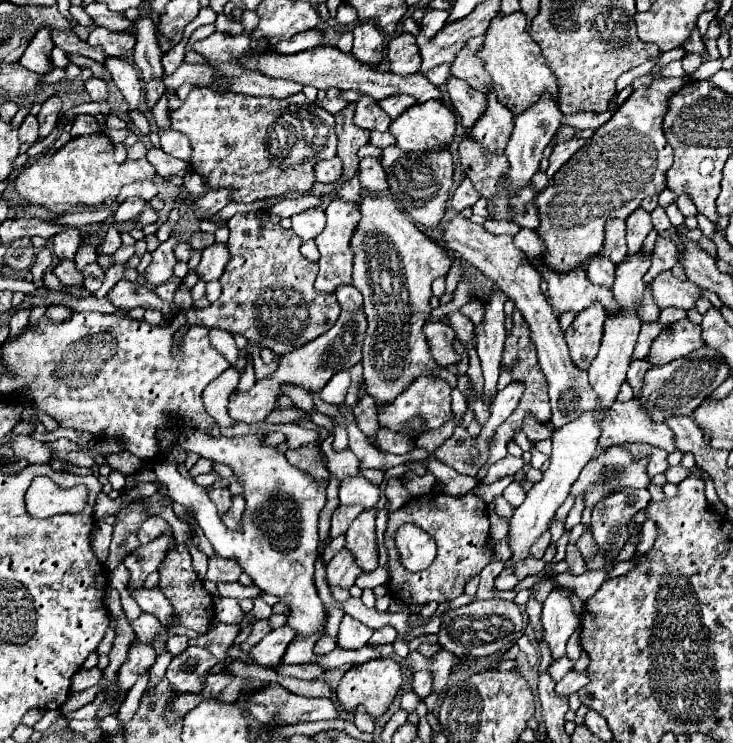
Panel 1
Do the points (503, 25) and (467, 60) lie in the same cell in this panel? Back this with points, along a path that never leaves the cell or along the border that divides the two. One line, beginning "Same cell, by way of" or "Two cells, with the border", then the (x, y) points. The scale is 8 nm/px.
Two cells, with the border (485, 35), (484, 47), (478, 56), (480, 60), (483, 60), (485, 69), (492, 77), (493, 91)

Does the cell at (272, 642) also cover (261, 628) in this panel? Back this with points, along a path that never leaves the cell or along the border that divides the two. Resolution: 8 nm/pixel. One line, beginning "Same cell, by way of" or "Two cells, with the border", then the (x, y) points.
Two cells, with the border (248, 653), (256, 647), (256, 644), (260, 643), (260, 640), (268, 632), (273, 630)

